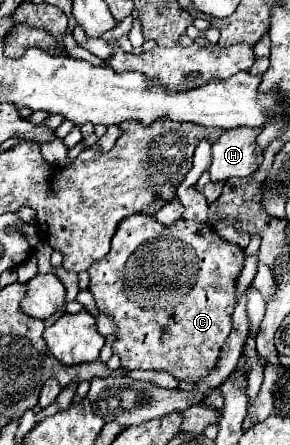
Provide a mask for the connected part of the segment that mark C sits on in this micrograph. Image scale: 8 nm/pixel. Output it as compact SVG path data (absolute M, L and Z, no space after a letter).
M134 213L120 221L110 253L92 263L90 293L98 309L116 323L116 341L112 351L120 357L122 369L168 371L176 379L196 383L214 365L220 347L232 331L232 311L236 305L234 283L244 265L242 247L220 239L206 223L180 219L174 225L162 225L152 215Z

